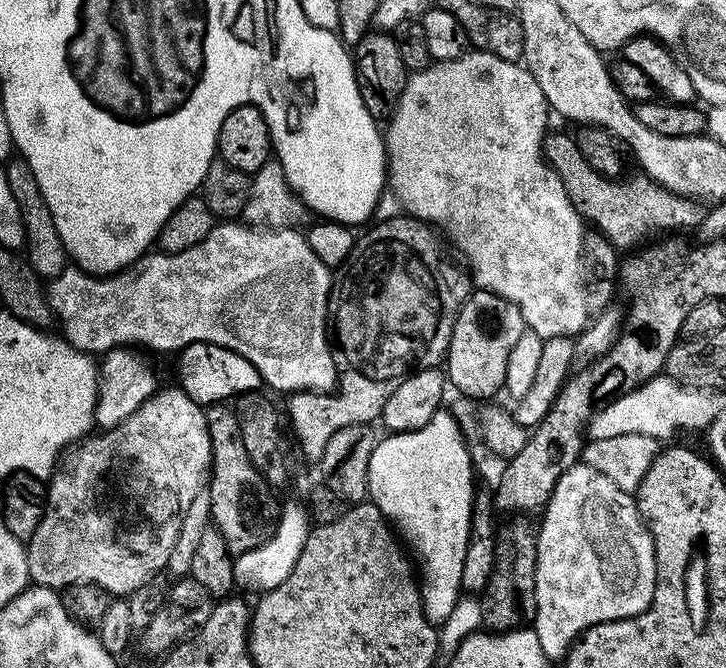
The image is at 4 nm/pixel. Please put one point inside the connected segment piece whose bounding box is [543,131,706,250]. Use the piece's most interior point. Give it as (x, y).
(625, 211)

